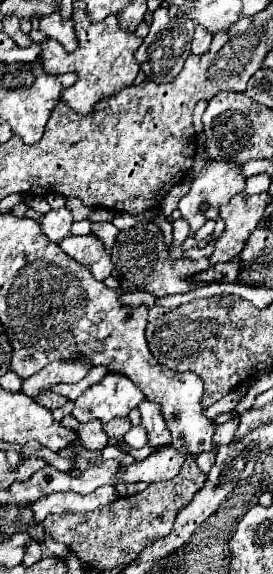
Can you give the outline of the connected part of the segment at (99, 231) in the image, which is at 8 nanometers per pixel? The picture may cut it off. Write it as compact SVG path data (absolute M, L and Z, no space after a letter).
M110 221L108 223L92 223L92 235L96 235L110 249L112 243L116 241L118 229Z

